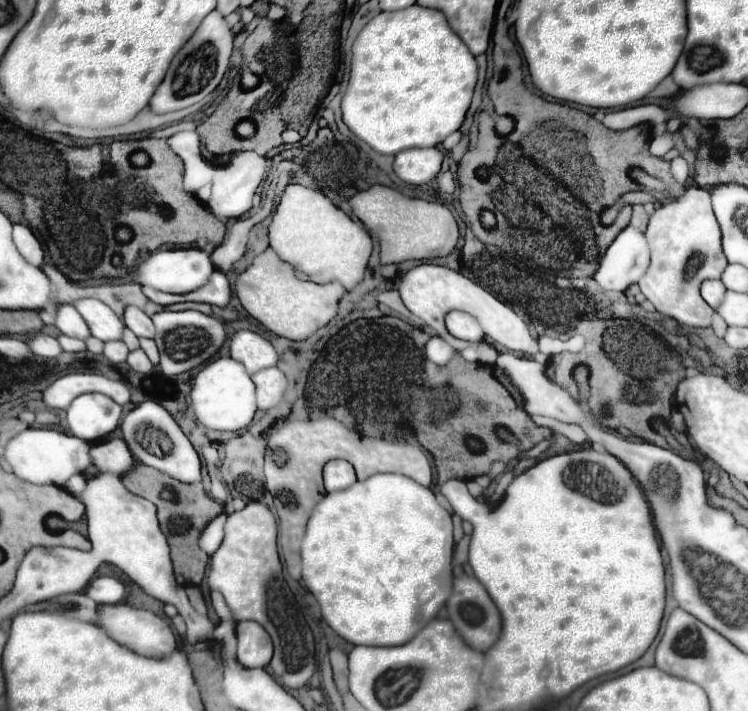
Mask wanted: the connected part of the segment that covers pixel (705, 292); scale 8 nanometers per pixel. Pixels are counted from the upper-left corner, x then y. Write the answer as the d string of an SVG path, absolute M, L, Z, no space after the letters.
M720 279L714 281L704 281L702 283L702 297L706 303L710 303L714 309L716 305L720 305L720 297L724 297L728 289L724 289L724 285L720 285Z

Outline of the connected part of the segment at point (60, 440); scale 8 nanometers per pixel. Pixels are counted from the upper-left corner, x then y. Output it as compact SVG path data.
M26 429L14 439L10 439L10 443L6 445L4 461L10 463L14 475L18 475L24 481L36 485L54 483L62 487L72 475L84 473L92 465L88 451L90 451L88 441L60 433L56 429Z

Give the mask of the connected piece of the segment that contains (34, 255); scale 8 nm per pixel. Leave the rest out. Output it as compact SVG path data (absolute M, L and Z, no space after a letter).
M14 225L14 243L18 251L32 263L32 265L42 265L44 263L44 249L38 237L32 233L28 225Z

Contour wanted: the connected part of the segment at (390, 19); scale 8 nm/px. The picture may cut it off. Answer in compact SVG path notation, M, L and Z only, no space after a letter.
M420 5L378 13L352 45L352 71L342 99L342 119L350 131L384 155L396 155L410 147L436 147L460 129L472 101L478 65L464 41L450 29L444 13Z

